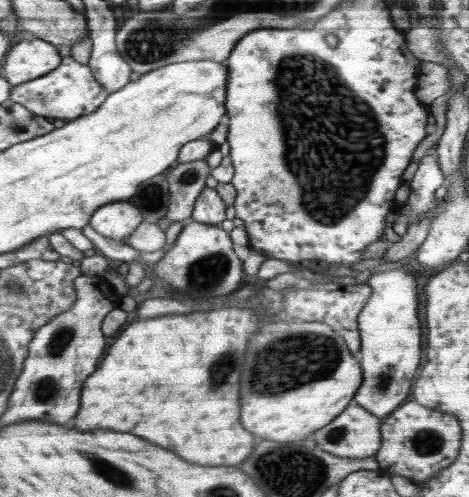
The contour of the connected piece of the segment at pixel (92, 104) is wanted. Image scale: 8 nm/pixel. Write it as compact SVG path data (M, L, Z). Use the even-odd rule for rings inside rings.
M71 56L64 57L54 70L38 76L34 80L14 86L9 99L22 104L29 112L46 118L72 121L82 116L92 115L106 100L108 89L104 89L94 78L92 69Z

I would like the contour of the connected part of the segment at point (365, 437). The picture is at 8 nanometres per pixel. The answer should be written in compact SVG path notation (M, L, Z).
M350 402L334 420L312 434L324 451L345 459L375 456L382 420Z

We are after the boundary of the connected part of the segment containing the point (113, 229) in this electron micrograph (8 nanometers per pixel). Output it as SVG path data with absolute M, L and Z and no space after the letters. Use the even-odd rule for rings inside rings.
M112 202L93 212L88 224L98 234L123 243L142 221L142 214L134 206L126 202Z

